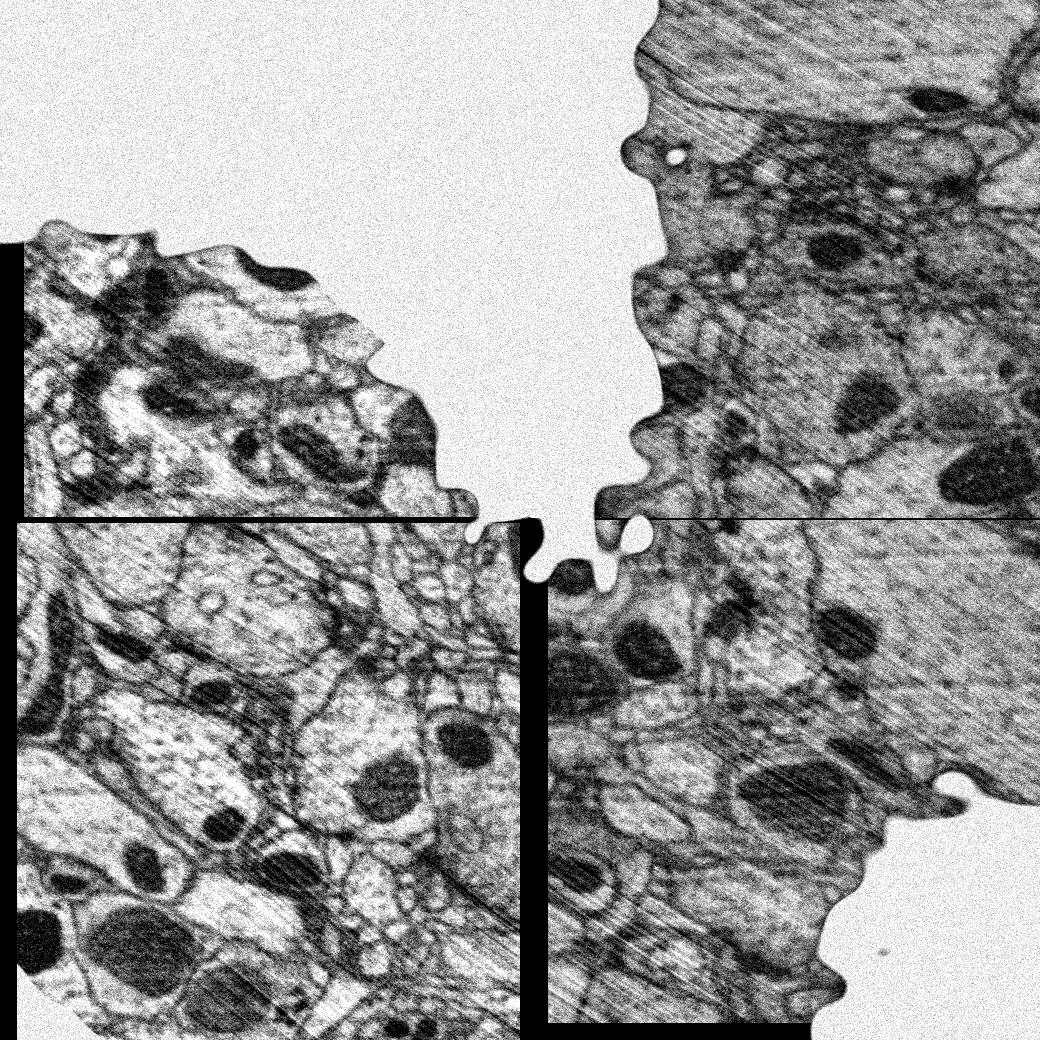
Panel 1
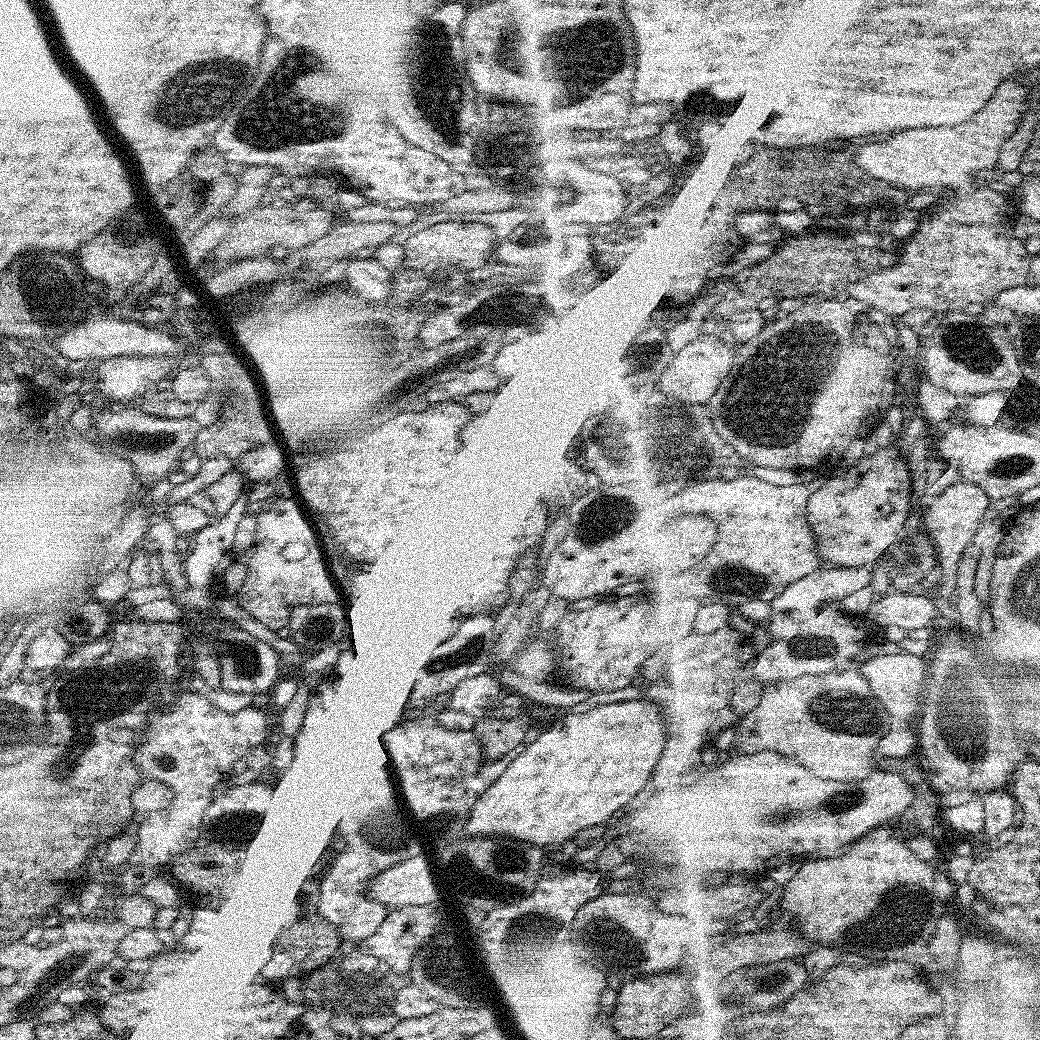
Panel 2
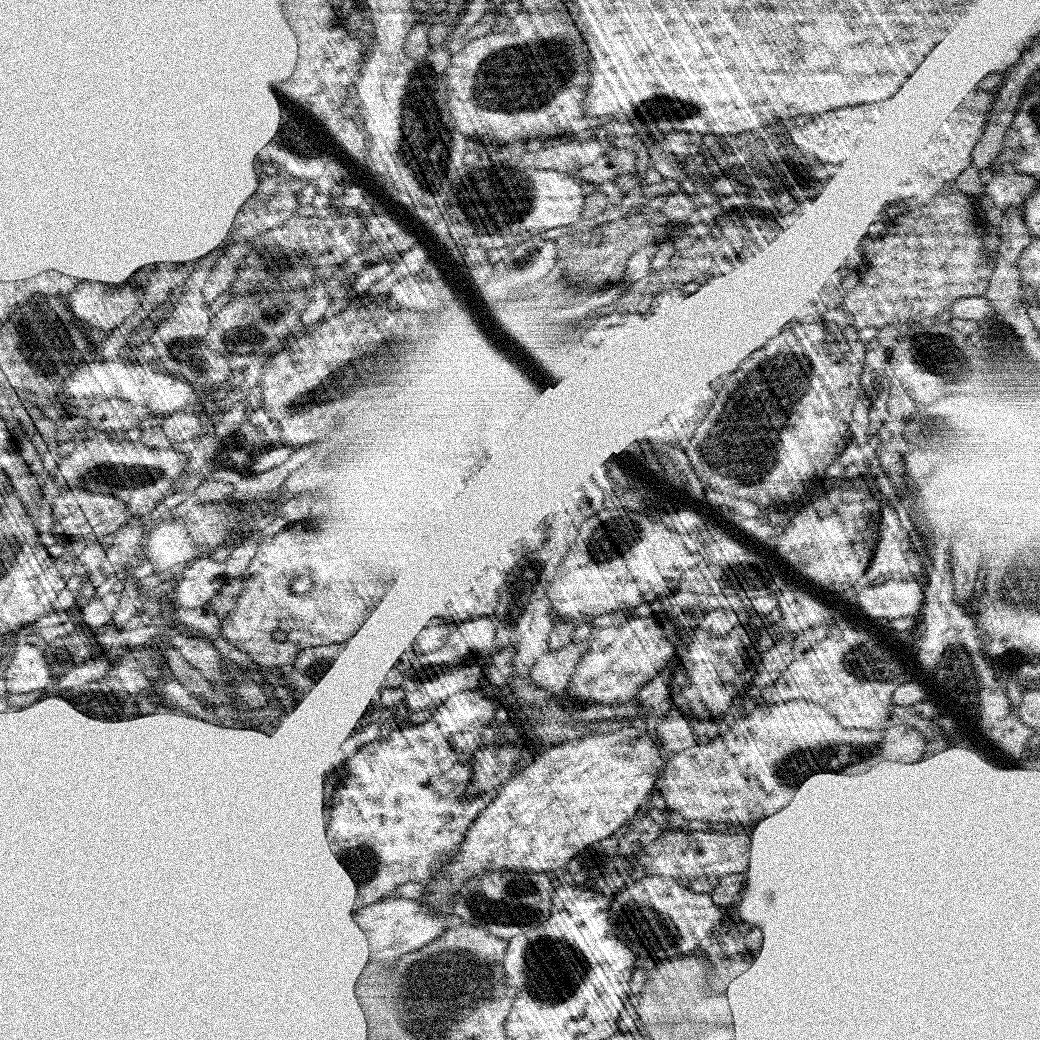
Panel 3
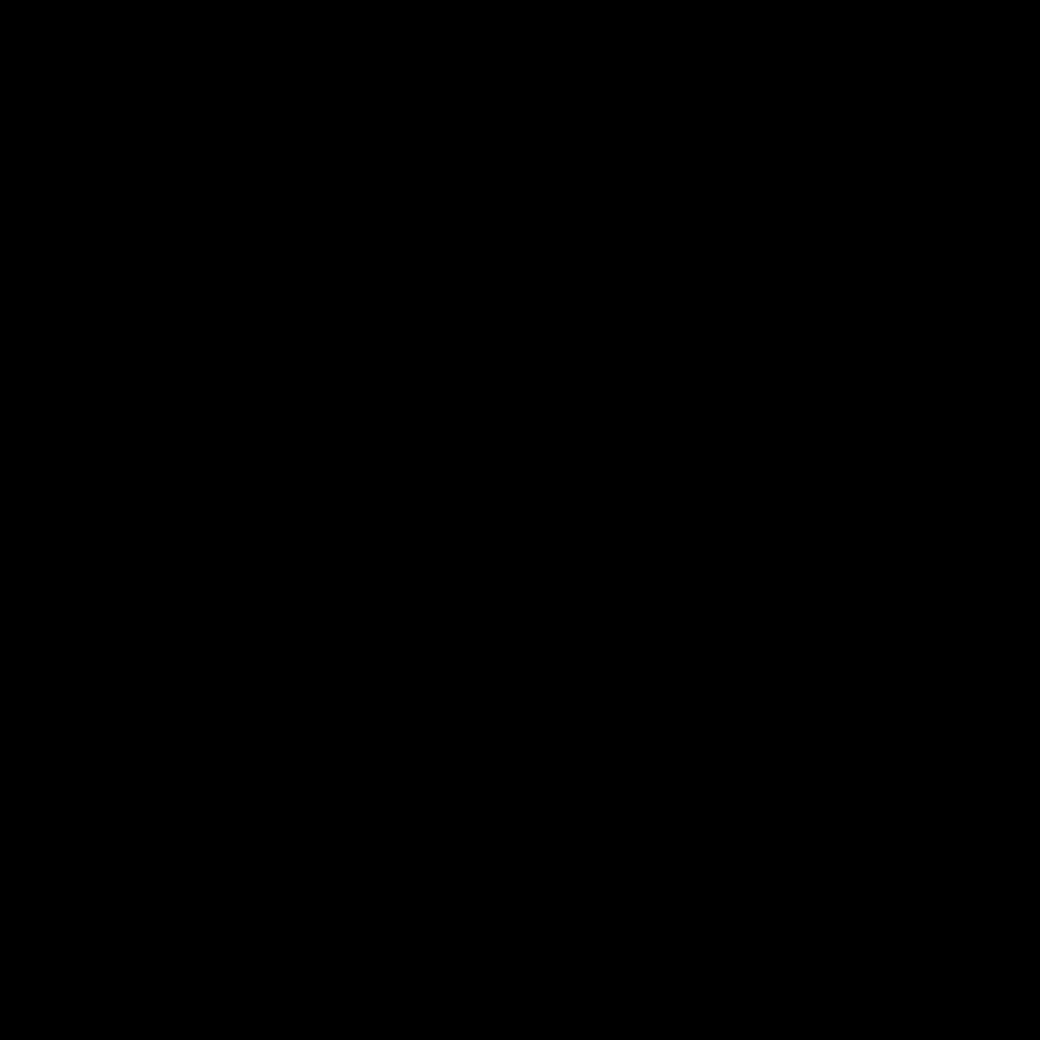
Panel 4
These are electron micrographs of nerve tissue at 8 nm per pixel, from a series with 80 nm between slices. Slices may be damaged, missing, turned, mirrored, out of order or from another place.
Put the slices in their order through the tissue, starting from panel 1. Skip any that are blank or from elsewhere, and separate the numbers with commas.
1, 3, 2

